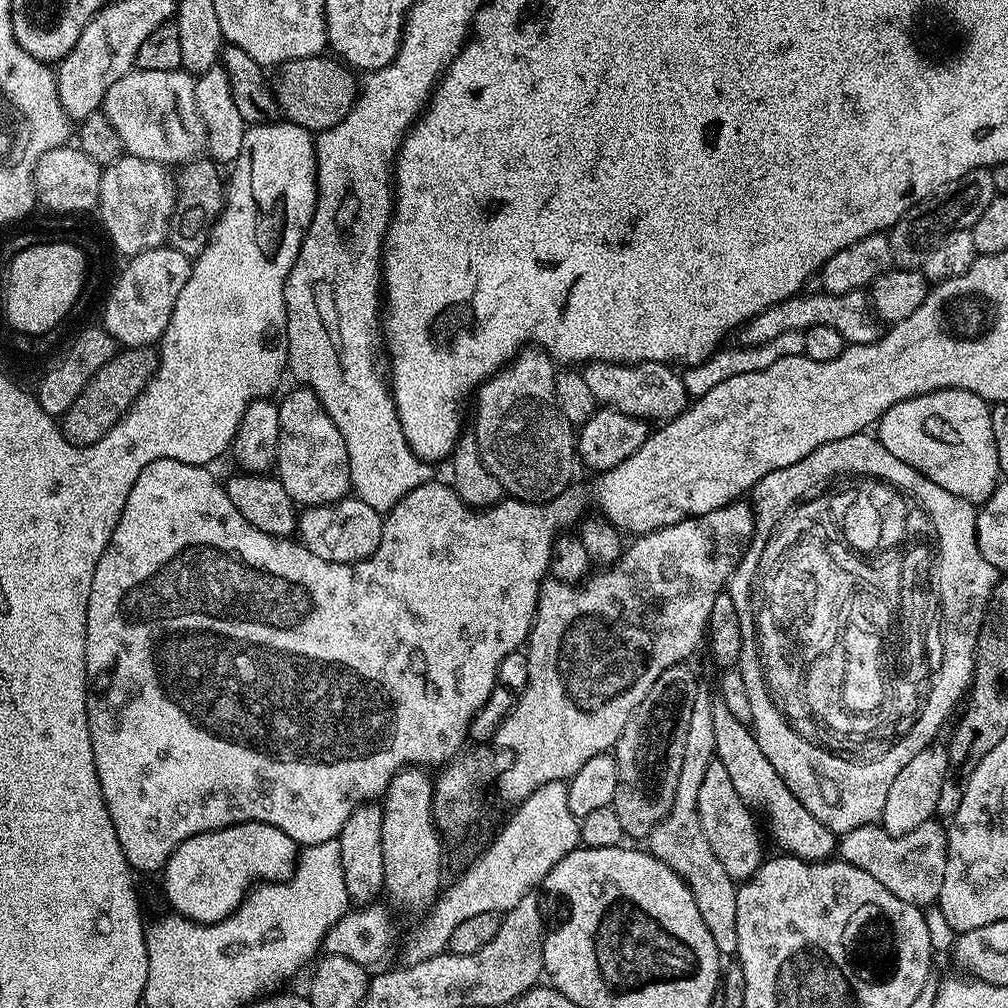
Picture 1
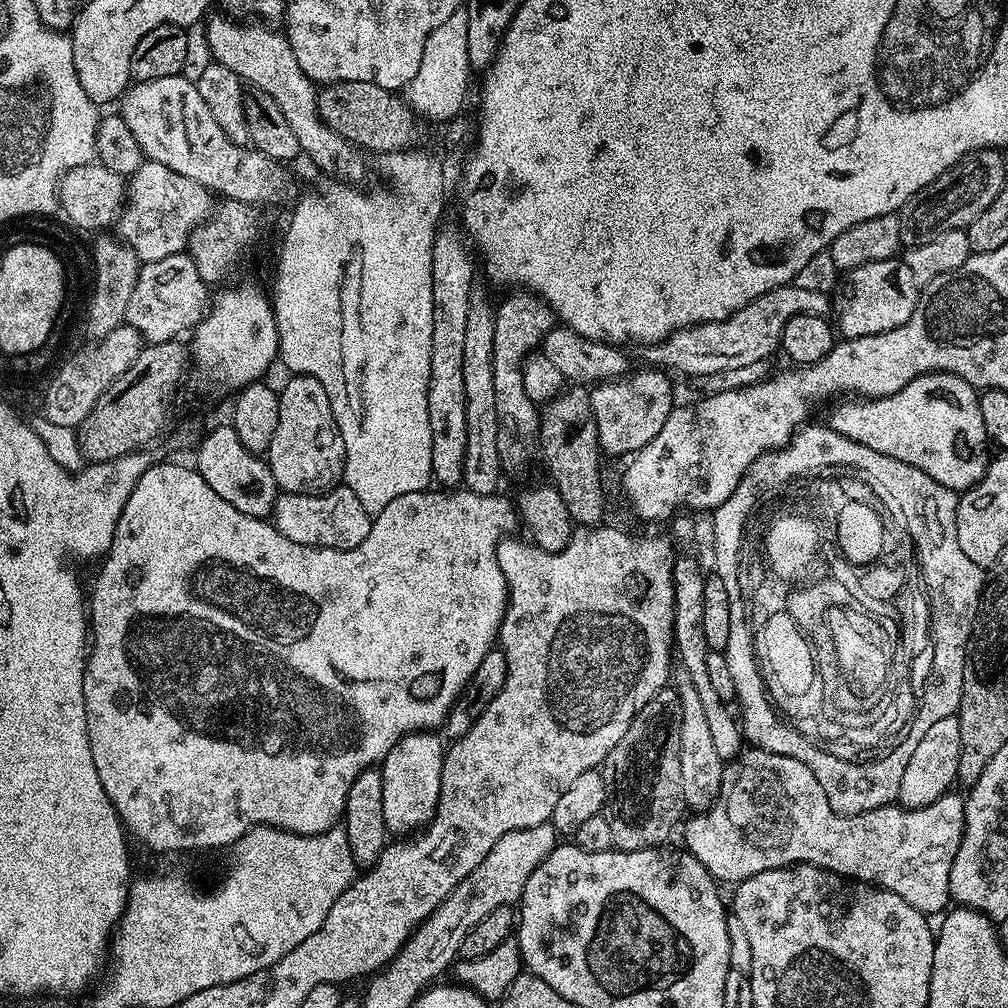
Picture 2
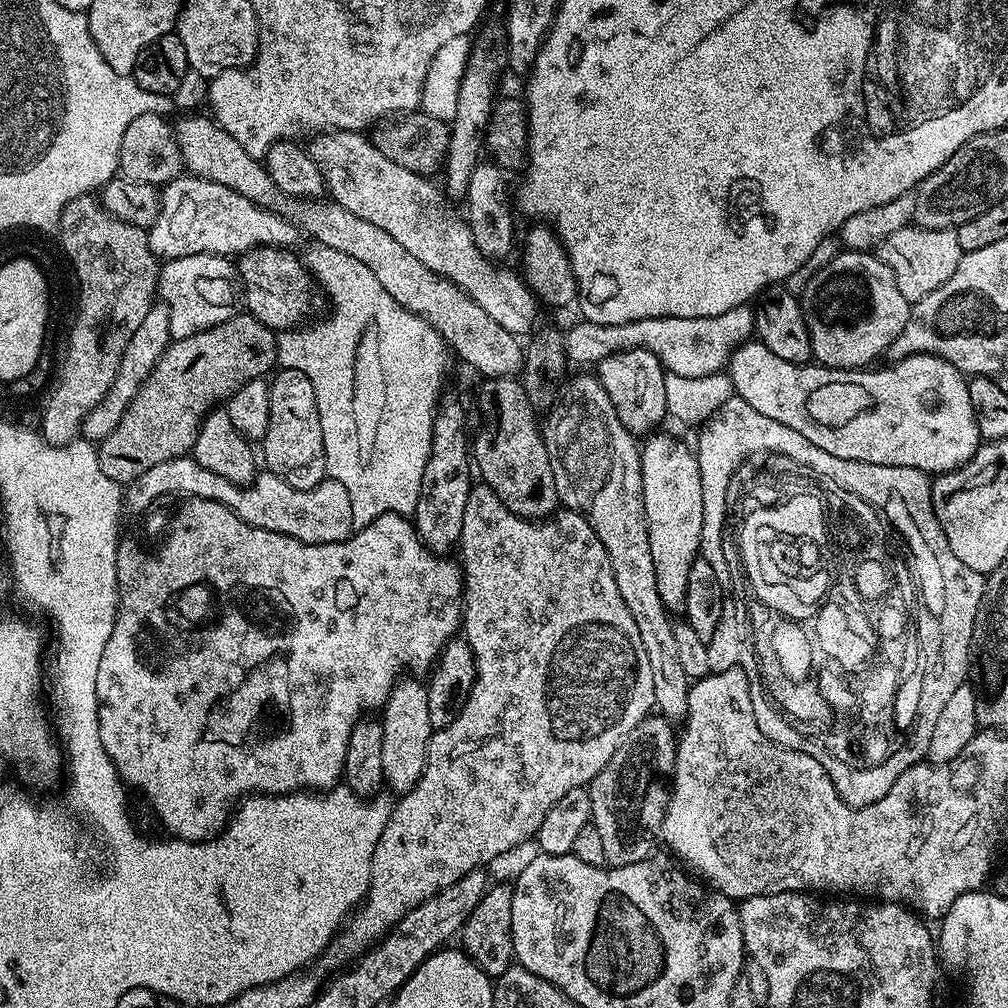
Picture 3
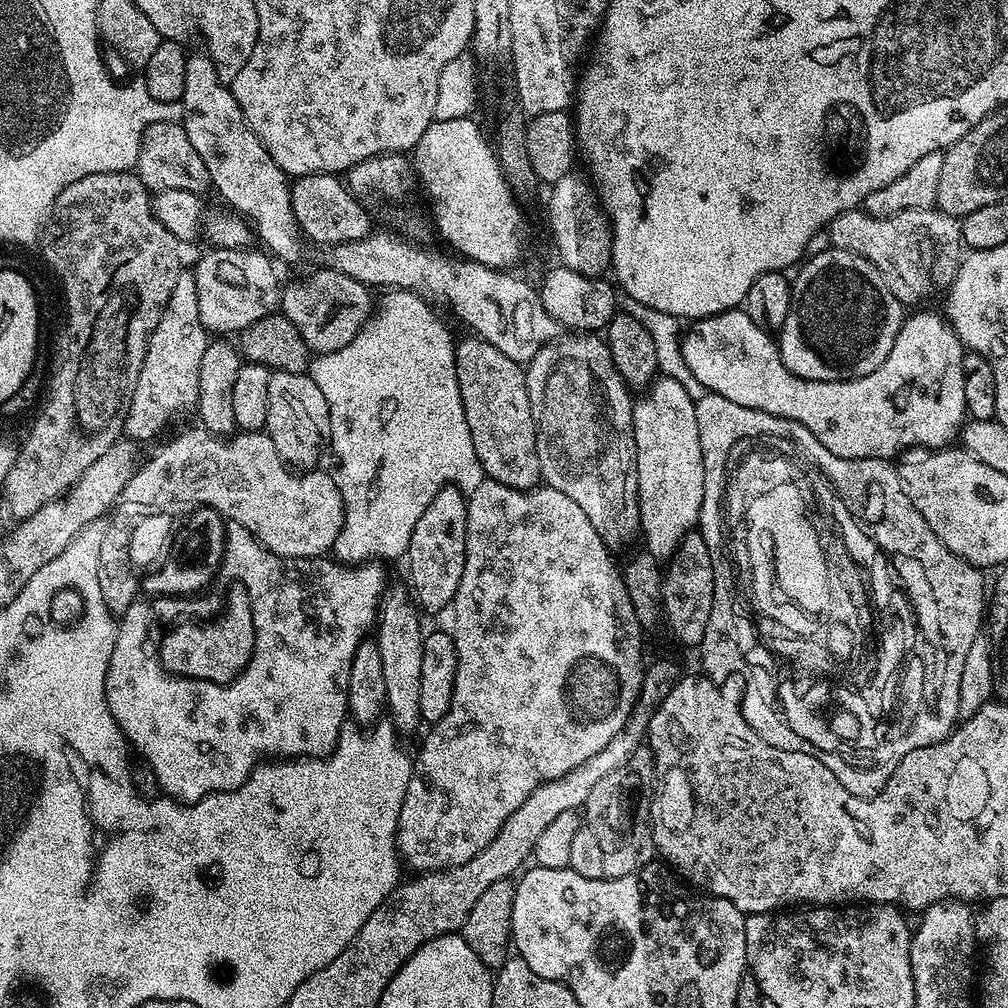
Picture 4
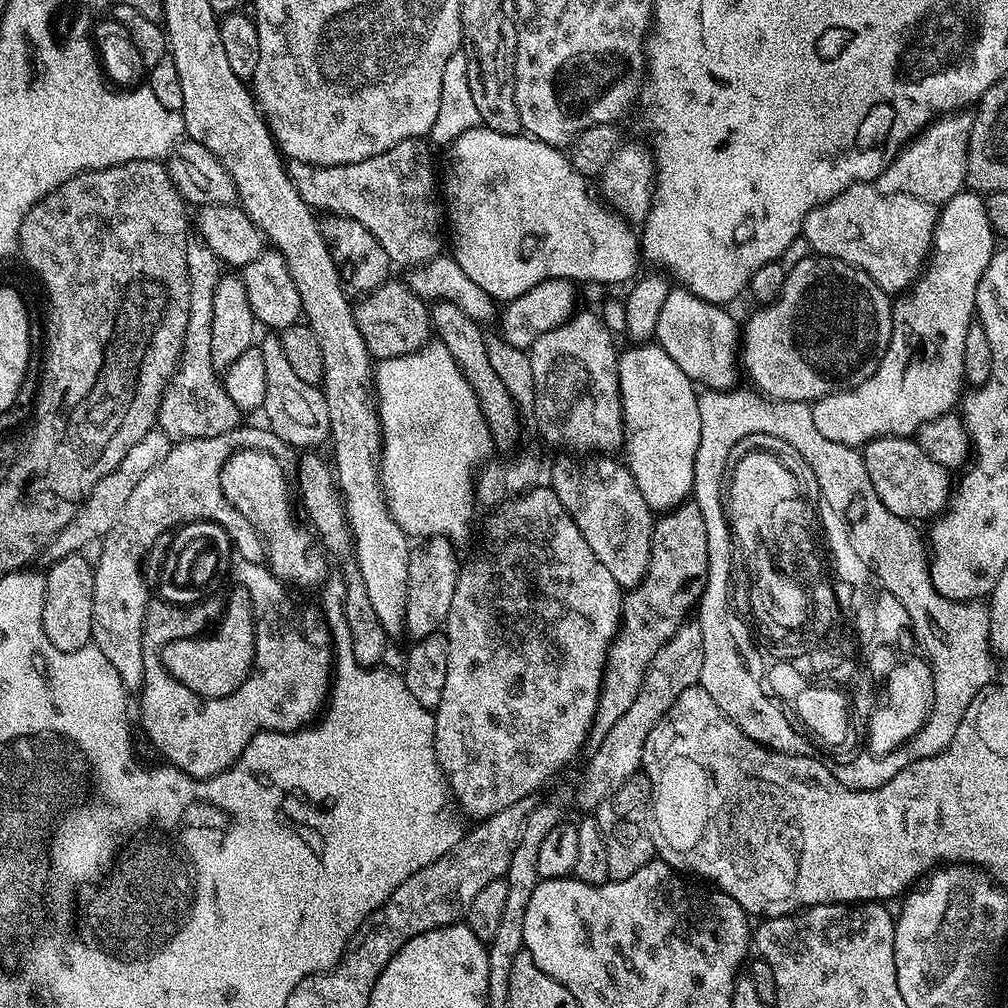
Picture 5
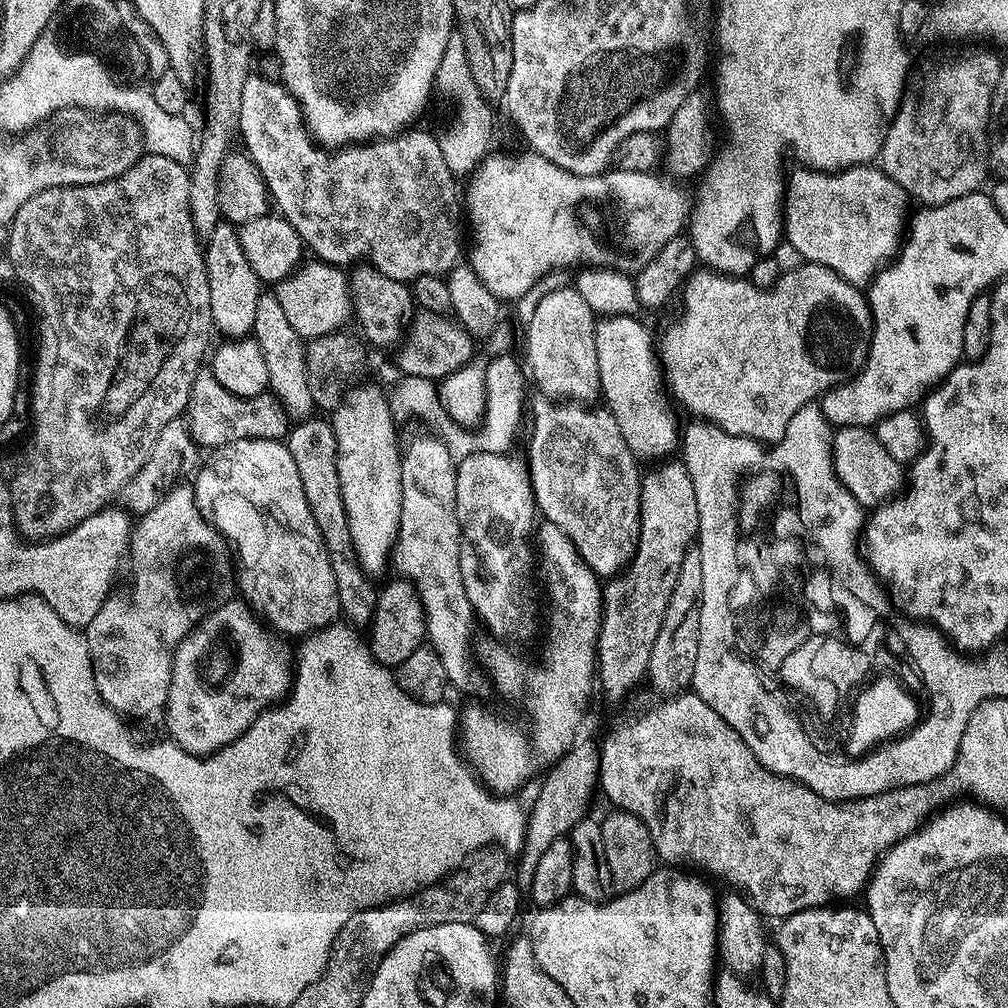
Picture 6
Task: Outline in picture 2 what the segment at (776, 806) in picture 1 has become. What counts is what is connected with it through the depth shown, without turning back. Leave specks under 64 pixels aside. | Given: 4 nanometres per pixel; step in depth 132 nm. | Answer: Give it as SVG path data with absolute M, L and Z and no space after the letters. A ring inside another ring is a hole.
M684 558L677 559L672 568L673 580L676 583L676 622L674 625L674 652L684 663L683 671L690 678L694 690L698 690L698 699L702 701L706 713L706 723L714 741L714 747L725 762L736 759L745 743L742 725L731 712L729 705L718 698L718 690L714 690L714 682L710 682L710 674L706 671L706 658L710 651L706 642L706 630L702 626L702 610L704 609L705 573L700 573L695 562Z

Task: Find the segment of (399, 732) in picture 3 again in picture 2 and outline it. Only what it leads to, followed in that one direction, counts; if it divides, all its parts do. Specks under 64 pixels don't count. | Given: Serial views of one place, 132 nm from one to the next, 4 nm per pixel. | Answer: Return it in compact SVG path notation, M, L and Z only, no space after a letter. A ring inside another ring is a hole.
M432 730L409 732L384 756L379 769L382 778L382 814L393 837L404 838L423 829L436 812L446 751L445 741L436 735Z

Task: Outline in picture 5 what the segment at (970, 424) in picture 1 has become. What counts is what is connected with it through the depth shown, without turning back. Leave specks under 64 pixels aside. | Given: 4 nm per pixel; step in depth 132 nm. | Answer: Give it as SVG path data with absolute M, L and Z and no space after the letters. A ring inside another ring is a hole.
M961 190L939 209L932 250L928 263L911 288L895 297L892 305L892 337L890 346L874 374L856 388L823 396L812 404L814 426L830 442L851 448L863 446L879 436L906 436L917 433L924 423L951 413L960 400L960 387L966 381L962 370L962 349L966 347L966 330L974 322L978 282L998 251L998 237L992 231L988 206L983 195Z

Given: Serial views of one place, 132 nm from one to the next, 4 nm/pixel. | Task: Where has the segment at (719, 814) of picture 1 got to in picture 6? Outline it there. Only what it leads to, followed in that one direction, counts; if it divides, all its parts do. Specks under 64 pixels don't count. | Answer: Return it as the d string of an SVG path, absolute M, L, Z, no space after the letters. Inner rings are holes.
M575 286L543 293L541 300L532 308L532 317L528 320L528 333L524 336L524 352L528 355L526 368L536 379L539 391L553 398L567 398L572 402L592 402L600 396L600 379L598 378L598 346L594 346L594 334L598 316L586 306L582 294Z

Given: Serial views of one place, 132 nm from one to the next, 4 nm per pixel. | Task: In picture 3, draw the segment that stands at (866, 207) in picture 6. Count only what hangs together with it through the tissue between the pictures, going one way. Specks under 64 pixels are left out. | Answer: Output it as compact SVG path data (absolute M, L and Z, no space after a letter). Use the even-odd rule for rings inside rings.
M909 226L896 230L890 238L883 240L878 255L886 262L886 266L890 266L890 270L894 270L902 298L915 302L926 298L930 290L938 290L938 286L942 286L942 282L946 282L946 278L950 278L950 274L958 270L962 253L955 231Z

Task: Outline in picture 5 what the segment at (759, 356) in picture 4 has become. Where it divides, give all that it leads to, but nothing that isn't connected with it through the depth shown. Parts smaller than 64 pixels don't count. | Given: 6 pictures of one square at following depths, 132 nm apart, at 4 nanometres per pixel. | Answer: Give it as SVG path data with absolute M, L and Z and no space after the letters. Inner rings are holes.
M676 286L671 289L666 298L666 302L662 302L662 310L658 314L658 326L656 327L656 335L654 337L655 343L662 346L662 350L666 350L666 354L670 354L670 358L674 358L674 362L678 362L678 367L682 369L682 374L689 376L697 385L703 386L708 390L732 390L737 387L736 384L736 368L738 372L738 353L742 347L742 332L738 327L738 320L731 316L730 313L719 304L712 304L709 300L698 298L688 288L683 286Z

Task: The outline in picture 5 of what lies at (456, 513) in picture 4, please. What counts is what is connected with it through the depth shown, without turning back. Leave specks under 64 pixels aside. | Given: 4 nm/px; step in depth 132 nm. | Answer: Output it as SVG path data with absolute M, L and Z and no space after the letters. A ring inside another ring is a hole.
M429 536L423 541L421 548L418 546L412 548L410 554L410 566L408 567L408 594L406 606L406 622L404 623L404 632L409 636L409 641L415 642L427 635L443 629L446 618L450 614L450 602L454 599L454 586L460 576L462 567L461 561L456 561L457 545L453 544L446 536Z

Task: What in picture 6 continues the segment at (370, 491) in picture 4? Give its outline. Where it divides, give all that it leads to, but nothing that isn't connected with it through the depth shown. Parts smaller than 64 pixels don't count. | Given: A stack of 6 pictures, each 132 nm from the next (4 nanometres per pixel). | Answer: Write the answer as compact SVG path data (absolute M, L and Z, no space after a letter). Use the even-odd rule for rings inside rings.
M509 354L507 356L494 356L491 357L483 365L485 370L485 384L487 400L487 411L483 418L482 423L473 430L471 427L460 427L455 421L451 419L445 412L443 406L440 404L440 396L437 392L437 385L433 381L426 378L418 378L417 376L404 376L401 379L401 384L396 389L391 389L390 403L401 417L404 416L417 416L420 420L425 420L429 424L429 429L434 430L435 435L443 440L444 445L450 450L450 454L454 458L462 456L469 456L471 452L486 452L489 450L508 450L512 444L512 438L515 436L516 431L520 428L520 419L525 419L526 416L526 400L524 404L524 376L526 380L526 372L520 364L515 360L515 355Z

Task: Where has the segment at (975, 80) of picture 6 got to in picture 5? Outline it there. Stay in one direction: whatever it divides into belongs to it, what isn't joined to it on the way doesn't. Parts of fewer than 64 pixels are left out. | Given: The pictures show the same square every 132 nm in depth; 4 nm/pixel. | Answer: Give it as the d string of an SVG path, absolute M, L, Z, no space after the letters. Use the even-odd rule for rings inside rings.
M968 110L945 114L917 132L900 149L890 166L878 174L874 182L877 190L890 197L894 194L910 194L910 198L922 198L922 202L937 206L943 206L950 198L957 196L966 184L972 117L973 113Z

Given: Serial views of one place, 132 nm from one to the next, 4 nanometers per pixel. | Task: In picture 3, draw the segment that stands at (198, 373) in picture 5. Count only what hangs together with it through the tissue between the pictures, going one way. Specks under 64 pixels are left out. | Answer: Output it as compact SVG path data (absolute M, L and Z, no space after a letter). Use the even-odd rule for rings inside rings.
M160 306L152 307L146 314L142 326L138 326L138 330L134 330L134 338L130 338L130 342L126 346L112 389L105 394L104 401L97 408L89 411L82 425L83 439L99 442L106 439L116 429L118 422L124 417L124 411L130 407L132 400L138 394L138 390L144 385L145 378L152 373L152 368L162 353L168 349L172 339L170 318L167 311Z

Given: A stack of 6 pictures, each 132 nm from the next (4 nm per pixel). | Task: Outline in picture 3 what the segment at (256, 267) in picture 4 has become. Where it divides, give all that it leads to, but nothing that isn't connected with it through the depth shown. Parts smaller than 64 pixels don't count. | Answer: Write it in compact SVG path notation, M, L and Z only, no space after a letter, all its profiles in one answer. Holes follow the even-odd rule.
M198 253L177 260L163 261L160 264L158 296L161 301L164 299L162 304L170 318L173 337L181 340L193 336L237 315L237 276L237 265L227 255Z

